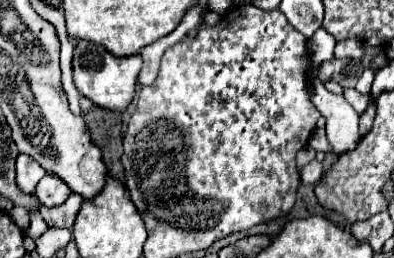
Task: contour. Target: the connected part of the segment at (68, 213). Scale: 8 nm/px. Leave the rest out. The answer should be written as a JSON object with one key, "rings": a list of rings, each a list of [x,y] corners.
{"rings":[[[71,193],[63,205],[43,207],[41,217],[49,227],[73,227],[81,205],[83,205],[83,197],[79,193]]]}

